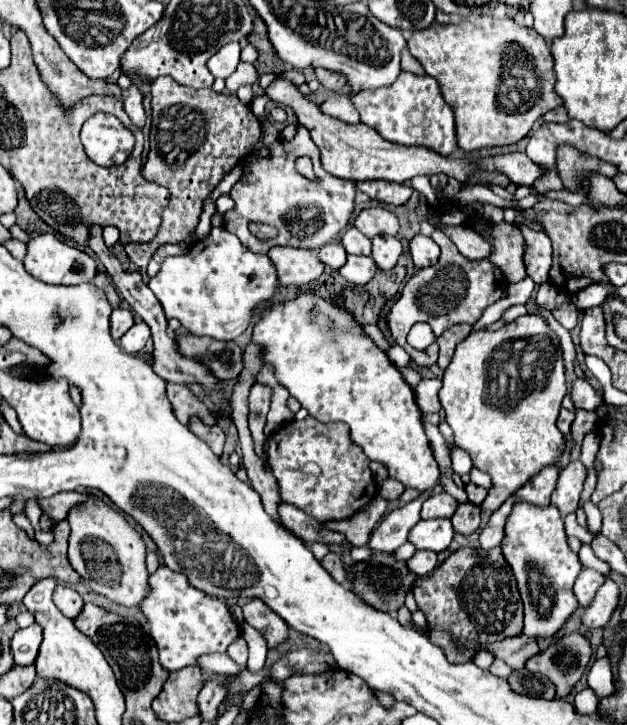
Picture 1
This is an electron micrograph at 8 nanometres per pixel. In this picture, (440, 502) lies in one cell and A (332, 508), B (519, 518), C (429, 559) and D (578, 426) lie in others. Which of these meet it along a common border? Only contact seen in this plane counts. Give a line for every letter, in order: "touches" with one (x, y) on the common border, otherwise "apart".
A: apart
B: apart
C: apart
D: apart

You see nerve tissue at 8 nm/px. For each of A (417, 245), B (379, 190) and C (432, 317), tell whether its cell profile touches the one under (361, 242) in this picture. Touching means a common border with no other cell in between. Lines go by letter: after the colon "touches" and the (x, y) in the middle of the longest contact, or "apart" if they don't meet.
A: apart
B: apart
C: apart

